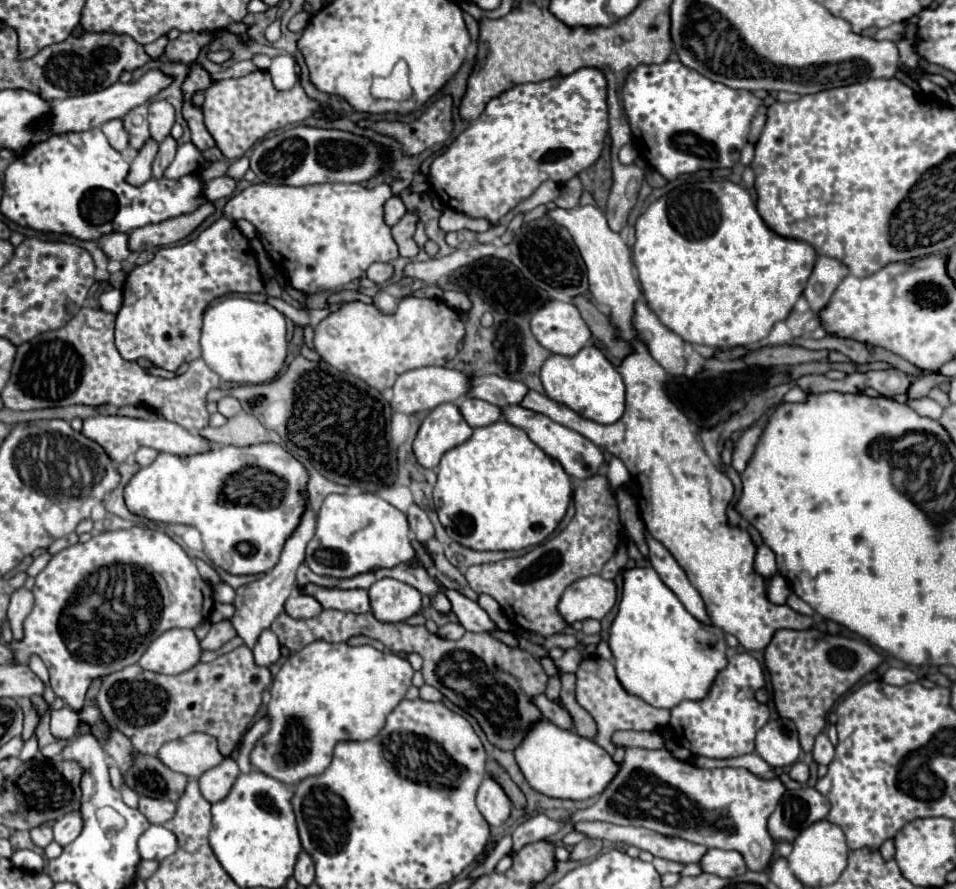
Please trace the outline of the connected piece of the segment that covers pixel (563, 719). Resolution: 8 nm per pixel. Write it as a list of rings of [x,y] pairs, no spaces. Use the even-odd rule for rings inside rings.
[[[535,696],[533,698],[533,702],[539,706],[539,710],[543,712],[543,716],[551,722],[551,724],[555,724],[557,728],[563,728],[563,730],[573,730],[573,718],[569,716],[569,712],[561,706],[561,704],[557,704],[557,702],[551,702],[547,696]]]

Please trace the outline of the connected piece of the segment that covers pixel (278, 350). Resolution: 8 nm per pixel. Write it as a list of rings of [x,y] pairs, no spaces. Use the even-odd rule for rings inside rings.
[[[227,296],[225,300],[209,306],[209,310],[205,312],[201,330],[203,360],[225,382],[263,384],[273,380],[285,364],[285,334],[285,316],[273,306],[239,296]]]

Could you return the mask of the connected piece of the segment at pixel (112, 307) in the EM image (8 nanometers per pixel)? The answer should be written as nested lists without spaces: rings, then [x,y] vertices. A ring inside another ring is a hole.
[[[121,290],[103,292],[103,294],[101,294],[101,308],[103,308],[105,312],[115,314],[115,312],[119,312],[119,308],[121,308],[121,300],[123,300]]]

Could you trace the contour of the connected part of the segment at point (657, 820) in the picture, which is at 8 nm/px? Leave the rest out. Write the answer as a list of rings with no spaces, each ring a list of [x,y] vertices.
[[[625,748],[625,758],[619,774],[605,788],[599,800],[585,808],[571,812],[571,822],[611,822],[623,826],[643,826],[663,836],[675,836],[689,840],[693,844],[703,844],[707,848],[735,850],[743,856],[745,864],[753,872],[765,872],[771,866],[773,840],[767,832],[767,818],[775,810],[779,798],[785,794],[785,784],[775,780],[763,780],[747,768],[715,768],[703,770],[689,762],[675,760],[667,750],[643,750],[643,748]]]

